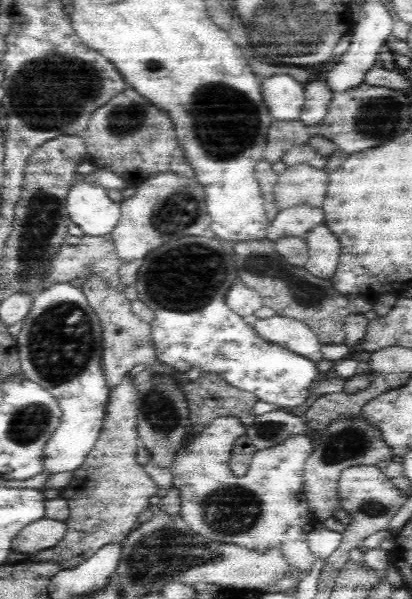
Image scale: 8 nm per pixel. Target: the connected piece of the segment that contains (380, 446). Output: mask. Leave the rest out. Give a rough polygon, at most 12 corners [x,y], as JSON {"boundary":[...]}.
{"boundary":[[340,416],[312,436],[304,498],[326,522],[344,468],[394,460],[364,416]]}

